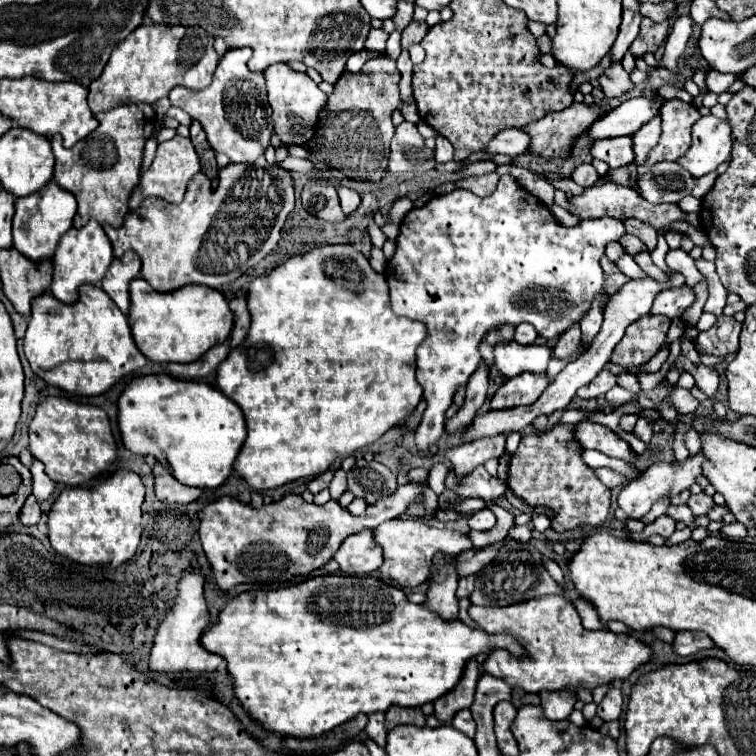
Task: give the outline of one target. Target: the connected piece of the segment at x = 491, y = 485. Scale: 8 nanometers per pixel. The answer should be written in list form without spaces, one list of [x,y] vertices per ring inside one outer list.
[[[477,467],[471,475],[463,477],[461,481],[457,481],[455,475],[449,471],[447,473],[447,479],[445,479],[445,489],[451,489],[451,491],[455,491],[461,497],[467,497],[467,495],[483,495],[483,497],[479,497],[483,501],[495,501],[505,491],[503,483],[499,479],[491,477],[485,471],[485,467]]]

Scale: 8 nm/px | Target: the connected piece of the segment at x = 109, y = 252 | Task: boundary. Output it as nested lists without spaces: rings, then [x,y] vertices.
[[[89,221],[83,229],[71,227],[59,241],[57,251],[53,255],[53,283],[51,283],[51,295],[71,305],[79,299],[79,287],[81,285],[99,285],[105,277],[105,271],[109,269],[109,263],[113,261],[113,249],[111,243],[103,231],[101,225],[95,221]]]

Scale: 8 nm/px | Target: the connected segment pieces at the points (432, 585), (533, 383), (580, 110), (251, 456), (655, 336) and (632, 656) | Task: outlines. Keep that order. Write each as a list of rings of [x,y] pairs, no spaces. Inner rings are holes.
[[[435,555],[433,557],[433,571],[429,575],[429,589],[425,607],[437,613],[445,621],[459,619],[457,607],[457,565],[453,555]]]
[[[517,375],[517,379],[509,379],[503,383],[491,399],[491,409],[507,409],[507,407],[521,407],[531,405],[539,399],[539,395],[549,385],[547,375]]]
[[[573,103],[563,111],[549,113],[545,119],[529,123],[525,127],[531,135],[529,151],[545,160],[568,158],[574,141],[599,119],[601,113],[601,105]]]
[[[327,245],[313,249],[303,255],[295,255],[283,265],[275,267],[271,273],[253,279],[247,293],[247,305],[251,313],[251,329],[247,339],[235,347],[229,357],[217,367],[217,387],[235,401],[247,421],[247,439],[243,443],[243,449],[235,461],[235,469],[241,473],[241,477],[251,485],[251,489],[273,489],[285,483],[291,483],[295,479],[303,477],[315,477],[329,469],[329,465],[339,459],[355,453],[357,449],[363,449],[371,443],[375,443],[385,431],[389,431],[395,425],[401,425],[407,415],[411,415],[417,407],[417,403],[423,397],[423,389],[415,379],[415,351],[425,341],[425,325],[413,323],[409,319],[401,319],[399,315],[393,315],[393,309],[389,307],[389,285],[385,275],[375,273],[365,259],[361,251],[357,251],[353,245]]]
[[[644,315],[633,321],[627,327],[621,343],[617,343],[617,347],[613,349],[611,361],[623,367],[649,361],[665,343],[665,335],[670,325],[671,319],[666,321],[666,318],[660,315]]]
[[[545,595],[509,607],[469,607],[471,619],[487,633],[507,633],[521,641],[525,655],[515,657],[505,649],[493,649],[483,661],[485,673],[505,679],[511,687],[521,687],[529,693],[555,691],[565,687],[583,685],[595,689],[597,685],[611,683],[613,679],[627,679],[633,669],[647,663],[651,649],[633,635],[617,635],[611,631],[591,631],[581,625],[581,619],[571,601],[561,595]]]

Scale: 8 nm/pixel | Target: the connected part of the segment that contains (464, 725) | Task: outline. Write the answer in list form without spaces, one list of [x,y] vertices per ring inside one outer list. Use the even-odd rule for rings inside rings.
[[[461,709],[461,711],[453,717],[451,725],[453,725],[457,731],[461,731],[461,733],[465,733],[465,735],[469,735],[469,737],[475,735],[475,721],[473,721],[469,709]]]

